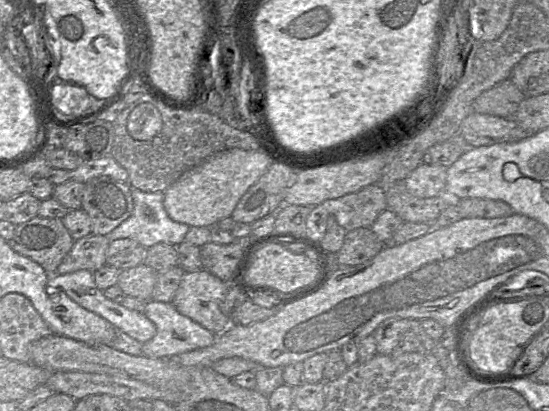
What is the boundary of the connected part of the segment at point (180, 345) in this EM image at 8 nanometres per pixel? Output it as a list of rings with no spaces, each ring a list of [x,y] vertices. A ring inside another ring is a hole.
[[[146,301],[144,315],[155,325],[155,336],[142,344],[142,354],[149,358],[170,358],[175,355],[211,346],[218,335],[180,314],[172,303]]]

